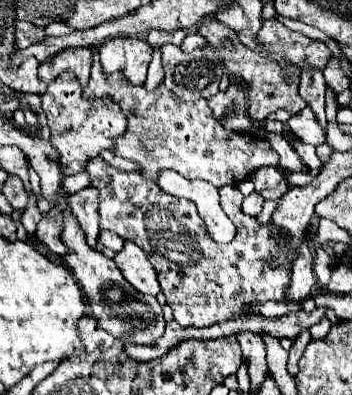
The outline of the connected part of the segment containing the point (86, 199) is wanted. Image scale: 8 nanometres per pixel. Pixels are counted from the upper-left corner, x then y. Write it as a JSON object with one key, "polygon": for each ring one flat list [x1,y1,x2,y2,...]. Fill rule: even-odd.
{"polygon":[[87,187,75,195,69,197,68,202,71,213,77,217,79,227,85,233,87,245,97,247,97,237,99,237,99,191,95,187]]}

